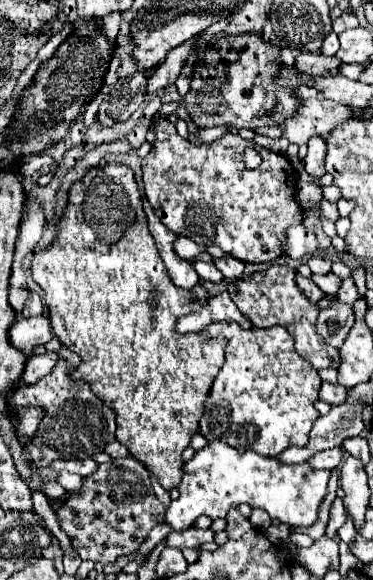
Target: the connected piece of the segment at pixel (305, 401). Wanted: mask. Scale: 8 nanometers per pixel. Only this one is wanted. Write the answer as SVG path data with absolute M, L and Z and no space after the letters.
M222 321L204 329L206 335L224 335L228 339L226 345L226 363L216 375L210 393L204 403L204 415L200 419L200 433L208 441L224 441L236 451L254 451L258 455L276 457L280 451L292 445L306 445L308 433L312 429L314 419L320 417L314 403L318 401L318 391L322 379L316 369L302 359L294 349L294 339L282 325L274 325L268 329L242 329L238 323Z

